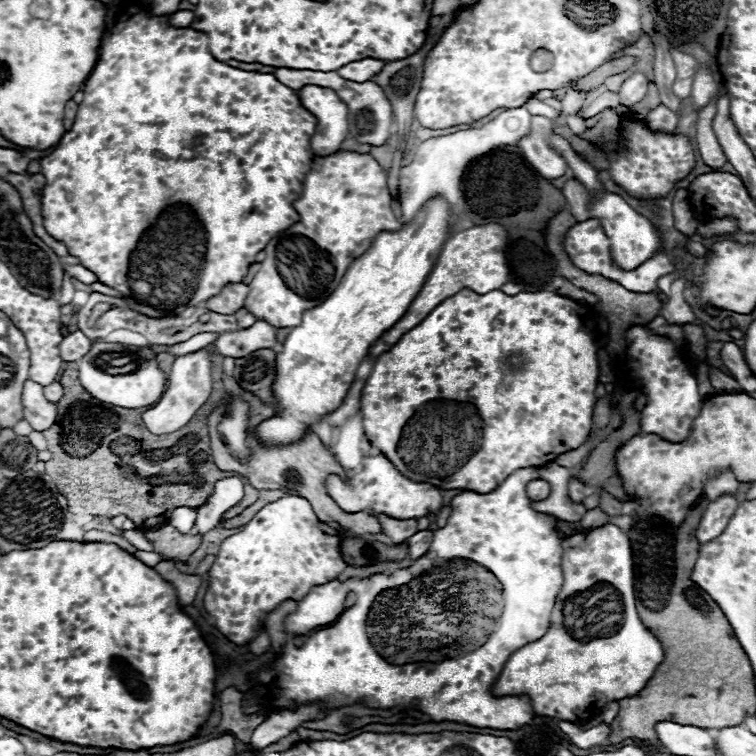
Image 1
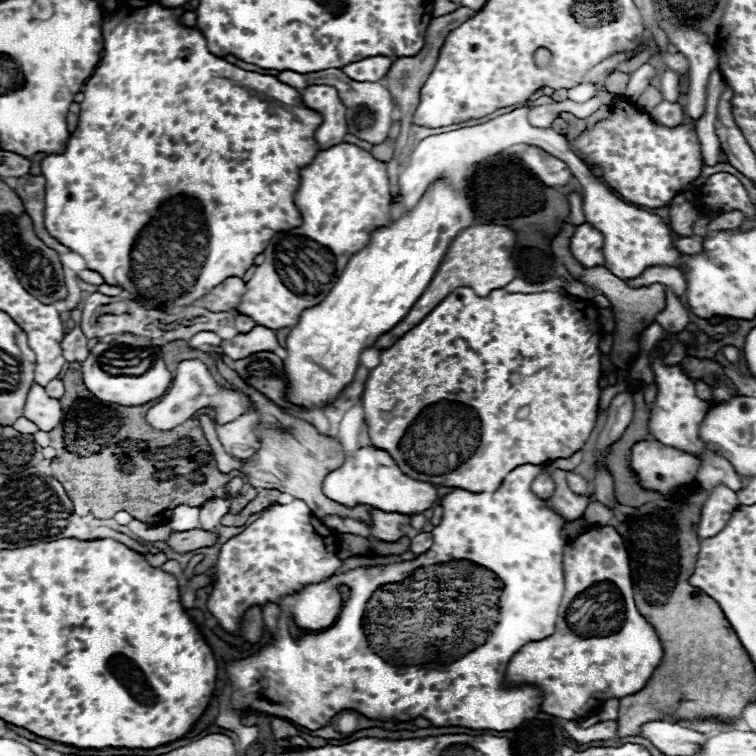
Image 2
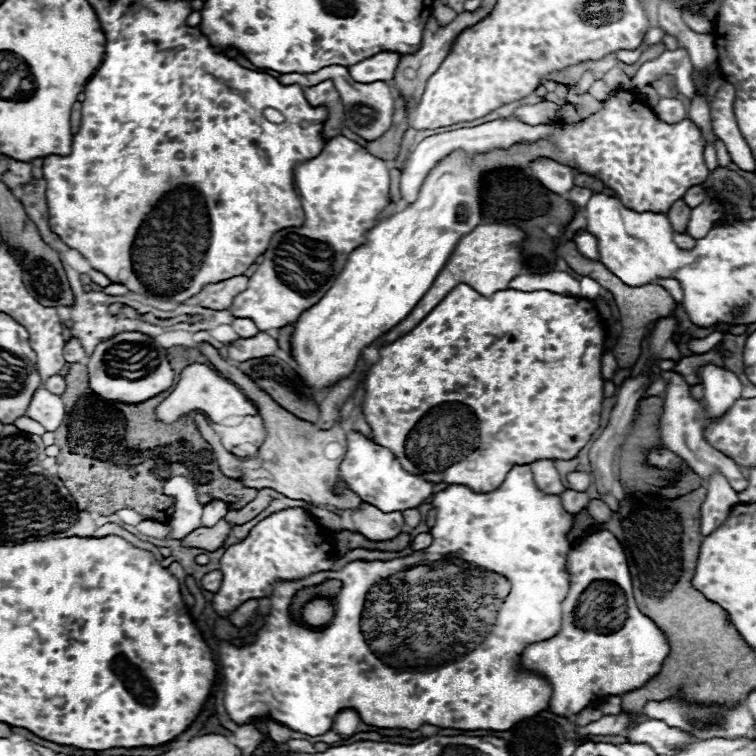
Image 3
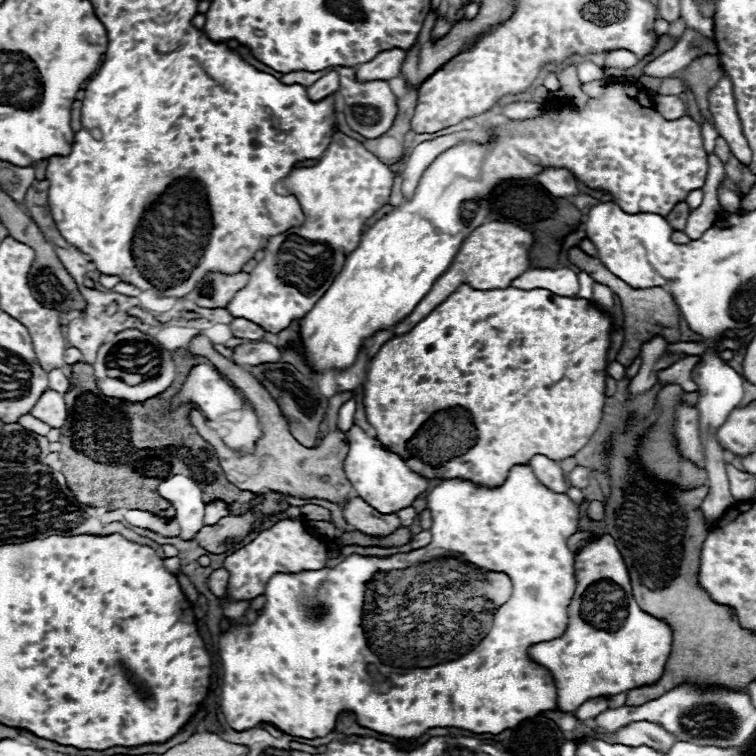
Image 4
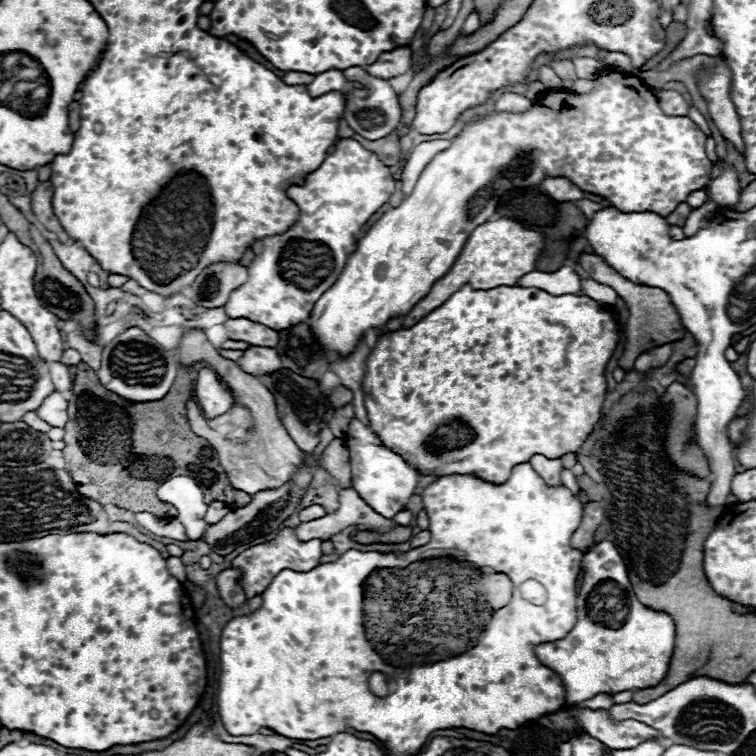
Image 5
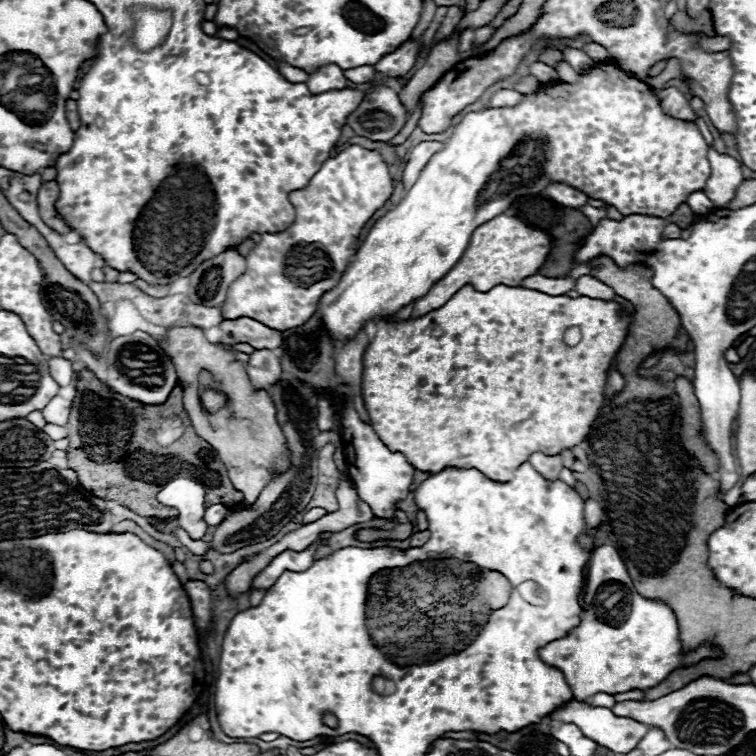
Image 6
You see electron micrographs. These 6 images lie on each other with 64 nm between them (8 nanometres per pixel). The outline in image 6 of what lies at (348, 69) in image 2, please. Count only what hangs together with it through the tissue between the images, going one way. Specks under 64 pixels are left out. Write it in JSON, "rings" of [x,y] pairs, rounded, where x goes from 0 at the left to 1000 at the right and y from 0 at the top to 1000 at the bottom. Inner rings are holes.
{"rings":[[[540,53],[537,58],[532,58],[524,69],[511,71],[503,77],[500,85],[495,85],[495,93],[508,98],[511,103],[524,103],[524,101],[534,101],[550,82],[556,58]]]}

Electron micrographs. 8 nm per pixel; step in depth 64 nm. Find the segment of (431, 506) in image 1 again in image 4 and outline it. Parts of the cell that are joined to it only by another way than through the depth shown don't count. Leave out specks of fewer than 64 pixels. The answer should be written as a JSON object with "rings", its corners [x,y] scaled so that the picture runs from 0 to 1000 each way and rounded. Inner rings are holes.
{"rings":[[[466,563],[466,595],[460,595],[460,603],[455,608],[455,624],[468,651],[505,680],[519,680],[540,672],[556,653],[569,648],[561,630],[545,624],[526,601],[511,595],[497,579],[484,577],[484,571],[474,563]]]}

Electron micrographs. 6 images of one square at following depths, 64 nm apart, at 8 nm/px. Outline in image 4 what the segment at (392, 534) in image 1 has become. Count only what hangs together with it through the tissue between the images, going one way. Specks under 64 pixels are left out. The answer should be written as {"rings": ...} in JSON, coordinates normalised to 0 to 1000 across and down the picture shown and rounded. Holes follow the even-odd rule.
{"rings":[[[474,656],[463,659],[463,664],[455,669],[455,685],[474,704],[487,706],[487,709],[516,709],[521,701],[532,696],[526,680],[508,683]]]}

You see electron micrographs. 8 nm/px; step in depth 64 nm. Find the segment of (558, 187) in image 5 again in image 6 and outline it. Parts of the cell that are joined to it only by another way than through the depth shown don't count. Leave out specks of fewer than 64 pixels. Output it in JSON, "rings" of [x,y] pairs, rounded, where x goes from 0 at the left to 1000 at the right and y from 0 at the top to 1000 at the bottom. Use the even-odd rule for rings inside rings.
{"rings":[[[730,241],[722,246],[720,257],[725,257],[733,267],[738,270],[746,270],[746,272],[754,272],[754,275],[767,275],[775,270],[778,259],[751,243],[743,243],[743,241]]]}

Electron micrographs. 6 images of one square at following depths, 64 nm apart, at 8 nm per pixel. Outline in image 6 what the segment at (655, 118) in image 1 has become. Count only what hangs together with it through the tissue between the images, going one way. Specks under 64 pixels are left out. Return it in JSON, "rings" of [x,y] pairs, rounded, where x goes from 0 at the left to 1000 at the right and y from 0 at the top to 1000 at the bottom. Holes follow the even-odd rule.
{"rings":[[[878,116],[878,119],[868,119],[868,127],[873,132],[876,146],[884,153],[899,156],[899,159],[918,159],[918,148],[910,138],[910,132],[905,130],[905,124],[894,116]]]}

